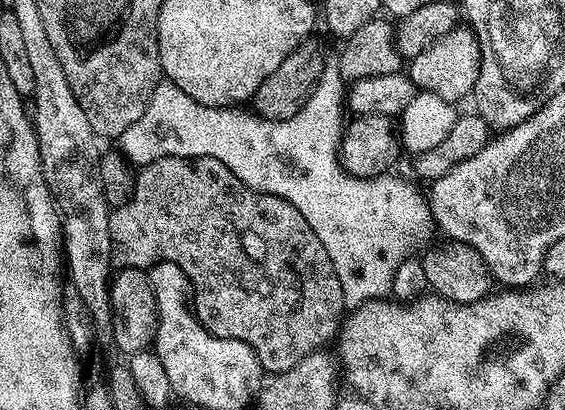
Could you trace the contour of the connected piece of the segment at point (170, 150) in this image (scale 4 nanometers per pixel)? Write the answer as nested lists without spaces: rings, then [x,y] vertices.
[[[324,58],[321,77],[303,108],[293,113],[293,117],[285,121],[268,121],[243,110],[201,105],[193,101],[189,93],[177,89],[177,85],[160,81],[157,89],[153,89],[153,97],[149,97],[149,105],[145,105],[145,113],[125,129],[117,143],[123,158],[131,165],[152,163],[161,157],[209,157],[221,161],[221,165],[225,165],[225,169],[246,187],[289,201],[297,213],[309,221],[309,229],[317,233],[321,245],[325,245],[325,253],[329,253],[333,261],[333,269],[337,269],[337,281],[341,281],[343,301],[348,308],[361,308],[386,300],[392,294],[397,267],[416,254],[415,247],[428,242],[427,234],[433,231],[431,205],[424,192],[422,195],[413,184],[403,179],[391,179],[390,174],[379,175],[376,179],[354,179],[340,166],[339,143],[345,126],[345,81],[338,62],[334,58]]]

